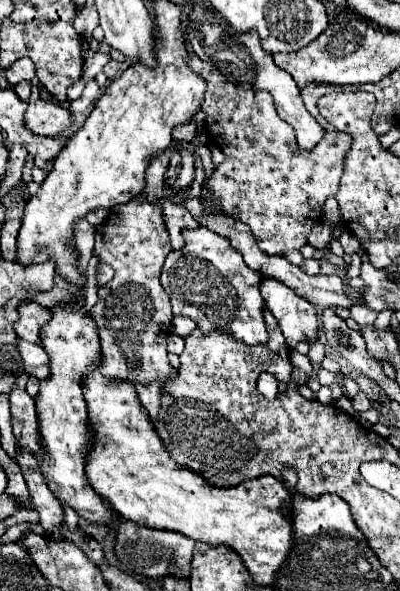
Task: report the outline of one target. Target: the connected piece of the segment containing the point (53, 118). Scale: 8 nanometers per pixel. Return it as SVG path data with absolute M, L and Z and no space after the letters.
M37 85L31 87L31 97L29 97L27 105L29 107L27 107L25 123L31 133L35 131L35 135L55 137L69 129L69 125L71 125L69 111L61 105L53 105L51 101L43 101Z

